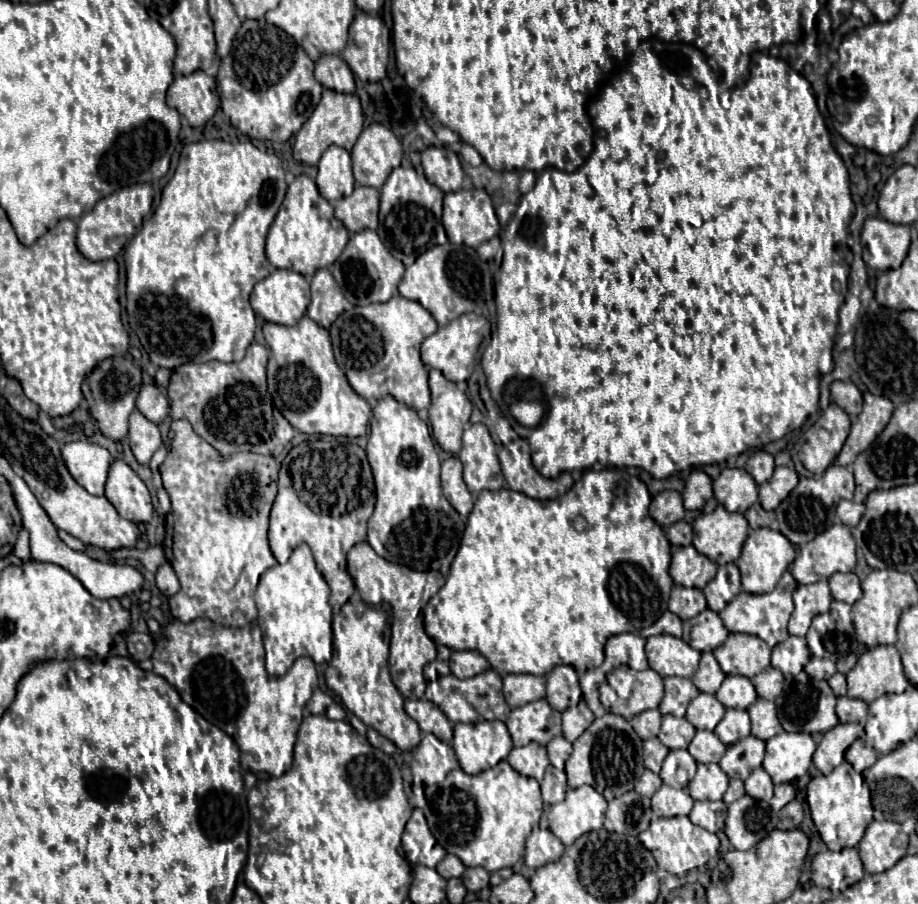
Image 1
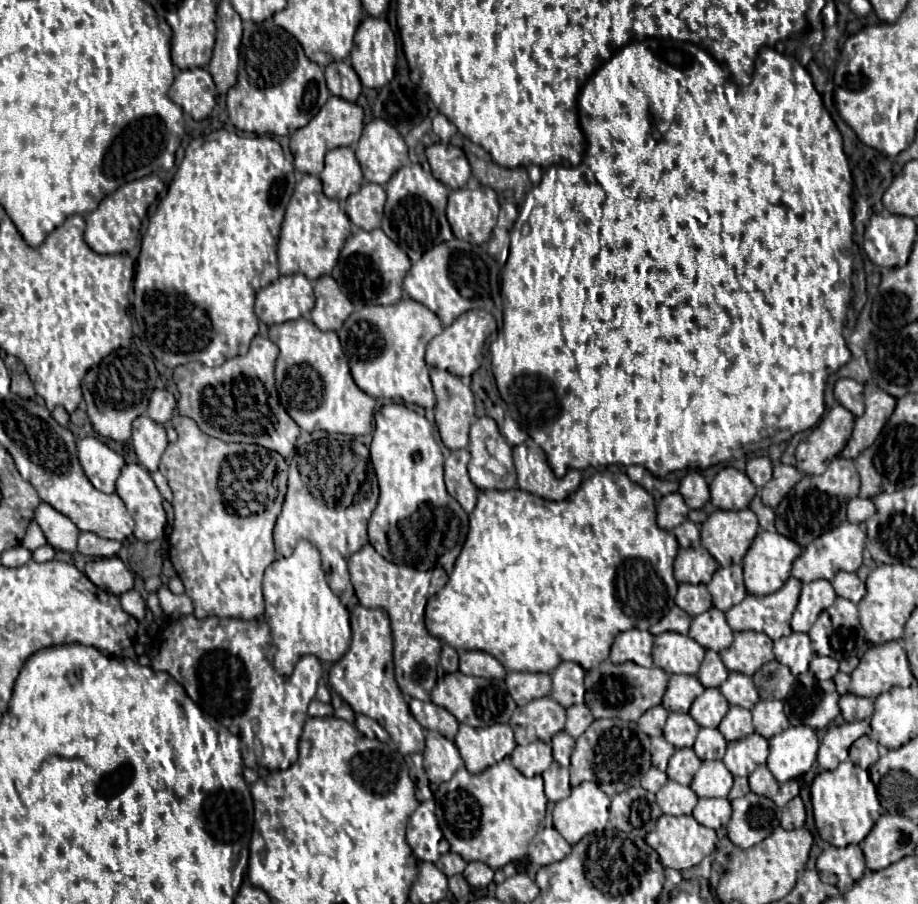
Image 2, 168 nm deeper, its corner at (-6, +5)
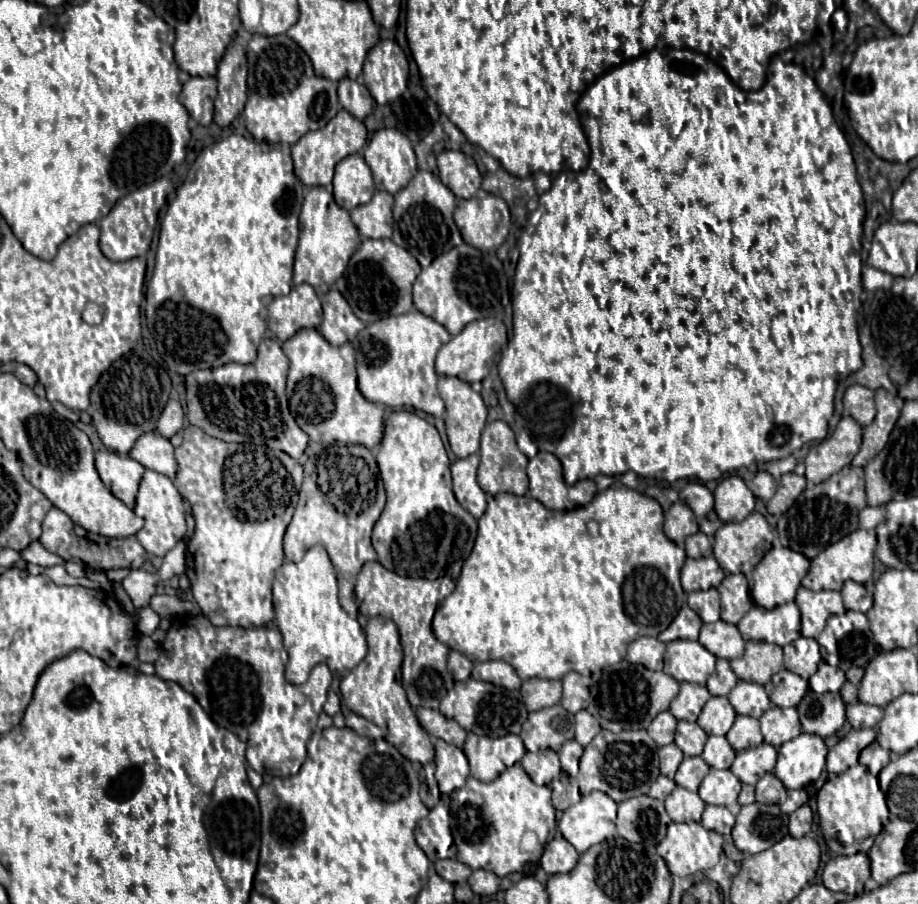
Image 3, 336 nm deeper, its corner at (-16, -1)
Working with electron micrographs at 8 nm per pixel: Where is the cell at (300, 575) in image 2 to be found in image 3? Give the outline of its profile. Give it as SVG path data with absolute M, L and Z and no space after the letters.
M316 545L310 547L302 561L292 563L286 561L278 571L272 586L273 606L275 612L275 623L284 637L284 647L288 652L288 663L286 663L286 680L294 685L302 685L312 667L318 663L326 663L330 671L352 671L364 657L366 657L366 635L356 619L350 619L350 615L340 607L338 603L338 587L336 587L336 575L334 567L330 563L330 557L324 547Z

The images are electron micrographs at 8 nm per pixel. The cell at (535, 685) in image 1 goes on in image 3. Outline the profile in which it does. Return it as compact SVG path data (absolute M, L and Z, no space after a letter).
M526 679L520 689L522 701L528 711L544 709L548 705L556 705L562 697L562 683L550 679Z

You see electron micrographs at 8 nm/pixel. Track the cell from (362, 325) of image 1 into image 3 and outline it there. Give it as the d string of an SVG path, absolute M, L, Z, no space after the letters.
M412 311L398 317L386 317L376 323L366 325L356 337L356 369L358 369L358 389L360 393L380 405L388 407L412 407L428 415L440 417L444 413L444 403L434 395L434 359L438 349L450 341L450 333L434 319Z

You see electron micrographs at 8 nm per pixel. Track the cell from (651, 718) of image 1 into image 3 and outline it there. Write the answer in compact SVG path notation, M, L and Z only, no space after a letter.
M664 711L654 717L654 721L648 725L648 735L656 741L656 745L670 745L674 741L674 731L676 731L676 717L672 713Z

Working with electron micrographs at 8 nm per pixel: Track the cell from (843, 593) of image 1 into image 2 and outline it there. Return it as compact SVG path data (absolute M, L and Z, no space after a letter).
M838 571L838 575L832 579L832 585L834 585L838 597L850 599L852 603L858 603L866 595L866 585L858 579L856 573Z

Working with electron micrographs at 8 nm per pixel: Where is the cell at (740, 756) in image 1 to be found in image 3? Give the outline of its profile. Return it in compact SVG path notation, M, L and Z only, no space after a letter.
M762 743L752 749L744 749L736 753L736 759L730 767L730 771L748 785L756 785L756 781L772 771L776 765L776 749L768 743Z

